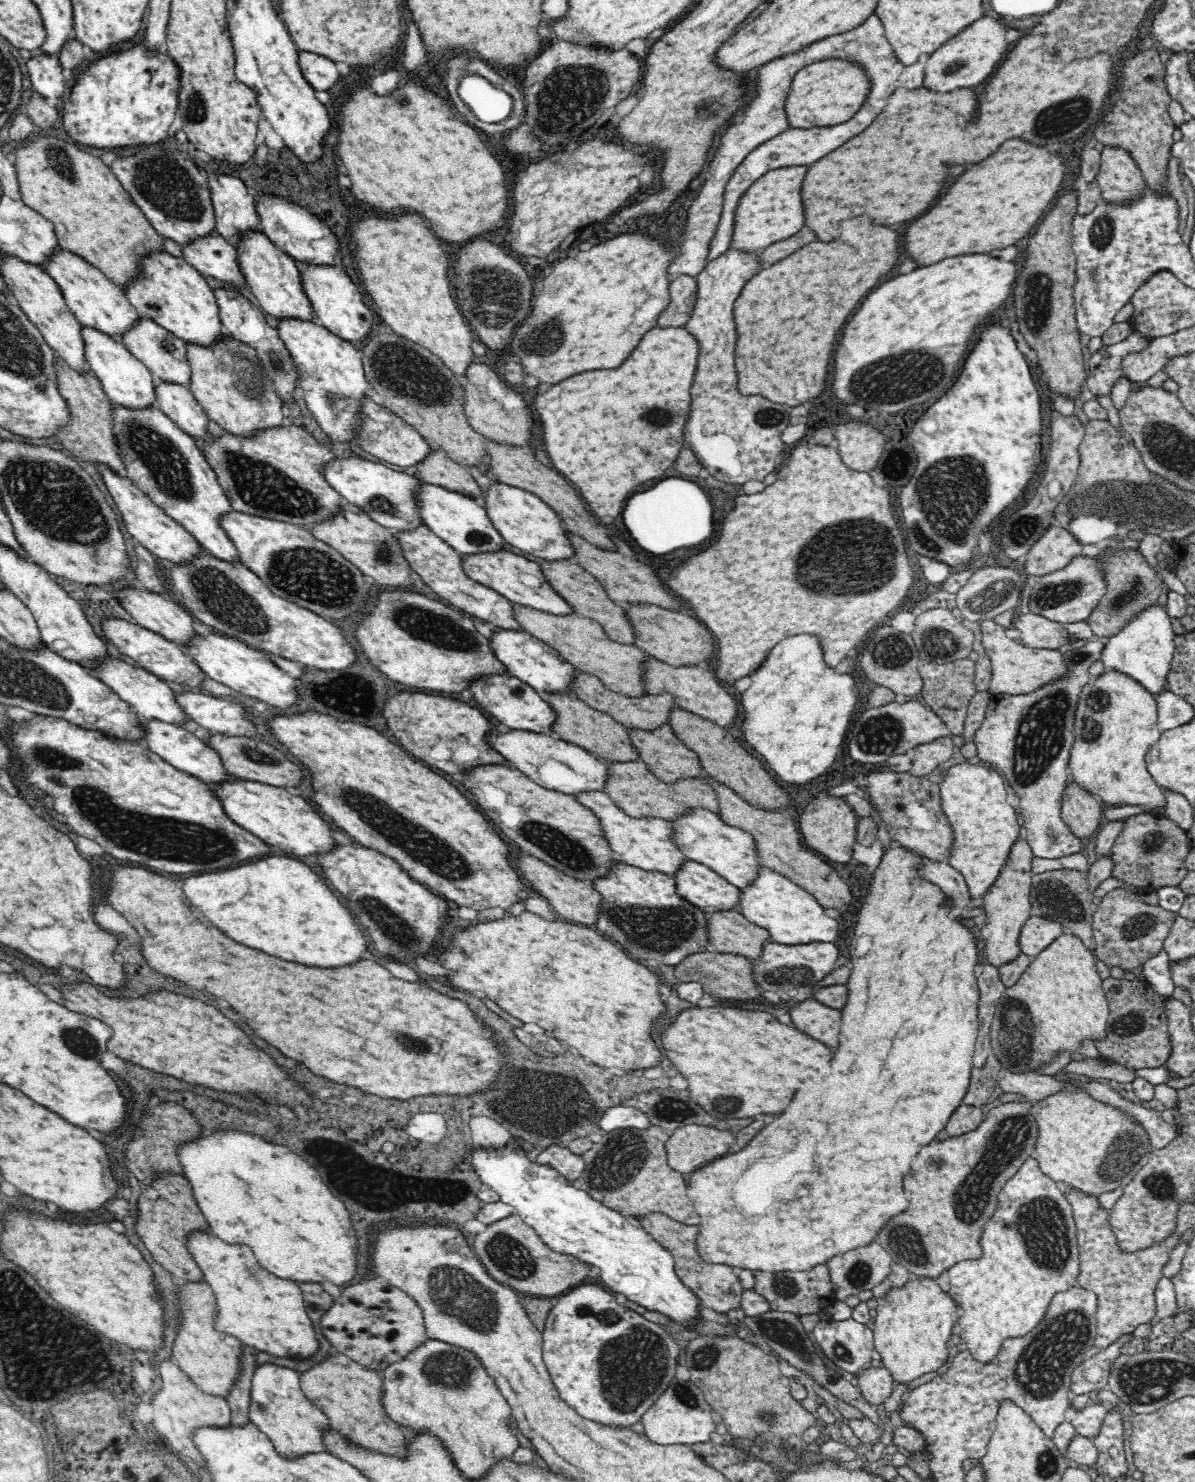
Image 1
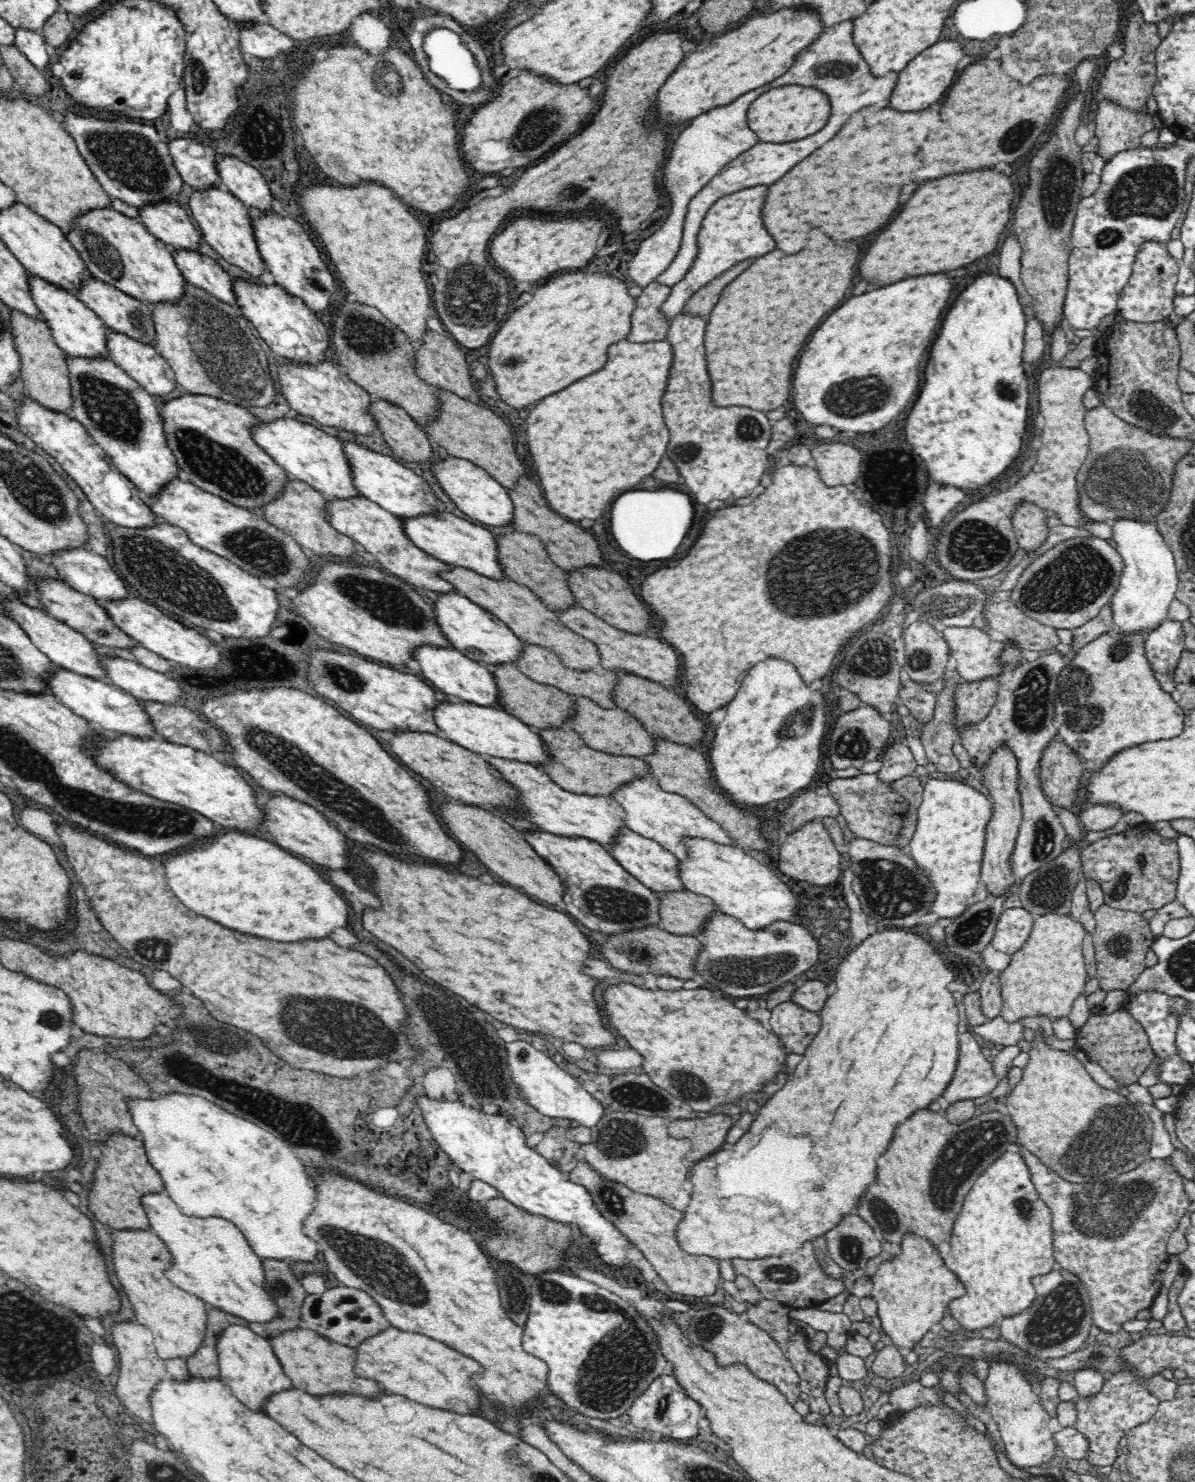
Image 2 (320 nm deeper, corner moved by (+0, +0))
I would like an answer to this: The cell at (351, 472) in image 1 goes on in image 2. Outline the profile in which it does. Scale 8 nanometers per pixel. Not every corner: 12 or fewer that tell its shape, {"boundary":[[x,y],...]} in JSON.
{"boundary":[[289,417],[248,429],[327,500],[360,496],[335,436]]}

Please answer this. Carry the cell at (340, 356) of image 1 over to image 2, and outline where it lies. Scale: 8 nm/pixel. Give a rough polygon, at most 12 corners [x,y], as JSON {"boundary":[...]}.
{"boundary":[[231,277],[237,307],[280,357],[320,362],[331,329],[278,284]]}

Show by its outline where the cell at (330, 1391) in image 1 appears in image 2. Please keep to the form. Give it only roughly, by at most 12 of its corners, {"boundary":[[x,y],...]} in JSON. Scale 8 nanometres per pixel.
{"boundary":[[304,1326],[269,1340],[296,1388],[380,1394],[356,1351]]}

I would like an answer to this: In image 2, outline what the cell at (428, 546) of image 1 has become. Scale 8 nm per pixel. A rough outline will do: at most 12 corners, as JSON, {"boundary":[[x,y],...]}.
{"boundary":[[360,496],[326,499],[332,528],[415,588],[455,592],[450,565],[400,517]]}

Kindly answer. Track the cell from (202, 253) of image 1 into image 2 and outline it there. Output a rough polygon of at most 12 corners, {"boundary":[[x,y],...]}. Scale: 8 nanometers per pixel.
{"boundary":[[177,201],[144,204],[137,218],[170,249],[205,250]]}

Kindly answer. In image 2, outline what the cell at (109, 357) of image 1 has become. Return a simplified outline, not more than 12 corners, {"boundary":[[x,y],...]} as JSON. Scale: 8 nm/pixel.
{"boundary":[[29,274],[34,304],[67,356],[106,357],[105,322]]}

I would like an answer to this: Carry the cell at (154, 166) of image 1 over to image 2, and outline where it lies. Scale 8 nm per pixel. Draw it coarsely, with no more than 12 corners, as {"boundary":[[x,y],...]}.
{"boundary":[[62,115],[112,199],[178,200],[184,181],[154,124]]}

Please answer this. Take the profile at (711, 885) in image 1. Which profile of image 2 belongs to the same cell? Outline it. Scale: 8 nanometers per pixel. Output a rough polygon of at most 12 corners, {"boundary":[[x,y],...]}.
{"boundary":[[620,826],[606,848],[648,888],[682,890],[677,859]]}

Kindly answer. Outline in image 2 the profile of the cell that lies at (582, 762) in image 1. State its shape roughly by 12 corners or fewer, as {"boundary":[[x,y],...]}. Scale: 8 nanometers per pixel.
{"boundary":[[440,699],[441,738],[479,755],[548,762],[535,729],[502,708]]}

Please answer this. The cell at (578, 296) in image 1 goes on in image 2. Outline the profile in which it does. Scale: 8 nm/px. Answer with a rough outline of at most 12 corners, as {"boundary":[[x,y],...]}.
{"boundary":[[552,278],[501,323],[487,369],[524,408],[606,362],[635,300]]}

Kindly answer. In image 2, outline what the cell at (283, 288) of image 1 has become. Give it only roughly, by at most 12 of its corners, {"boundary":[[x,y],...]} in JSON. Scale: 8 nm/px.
{"boundary":[[224,187],[192,190],[205,246],[252,277],[266,272],[248,206]]}

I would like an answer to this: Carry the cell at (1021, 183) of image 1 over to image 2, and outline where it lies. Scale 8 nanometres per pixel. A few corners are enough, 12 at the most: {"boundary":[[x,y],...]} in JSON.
{"boundary":[[990,170],[922,184],[858,262],[870,284],[990,254],[1014,186]]}

